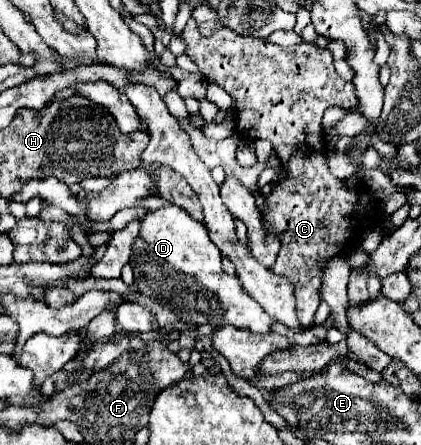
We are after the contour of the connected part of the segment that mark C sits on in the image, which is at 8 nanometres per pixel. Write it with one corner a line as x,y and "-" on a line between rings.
193,17
187,21
183,29
183,37
187,43
185,53
201,69
205,79
221,85
237,101
235,129
241,135
247,135
249,139
271,141
273,151
281,159
281,165
287,175
283,181
277,183
277,187
273,187
271,195
267,197
269,209
263,215
267,217
267,229
271,229
271,233
275,233
281,239
281,251
273,271
283,277
291,277
291,281
295,281
297,317
303,327
311,327
313,315
321,301
323,263
343,255
345,243
355,239
355,229
359,229
361,223
365,223
369,217
375,215
371,207
365,207
361,203
357,185
349,185
345,179
337,179
335,175
329,173
328,157
325,153
325,137
323,137
323,125
321,125
323,113
333,105
347,107
347,109
355,107
357,105
355,85
343,81
337,75
333,67
333,55
329,49
315,49
315,45
309,45
309,43
295,45
295,47
279,47
263,39
241,37
227,27
215,31
209,37
203,37

